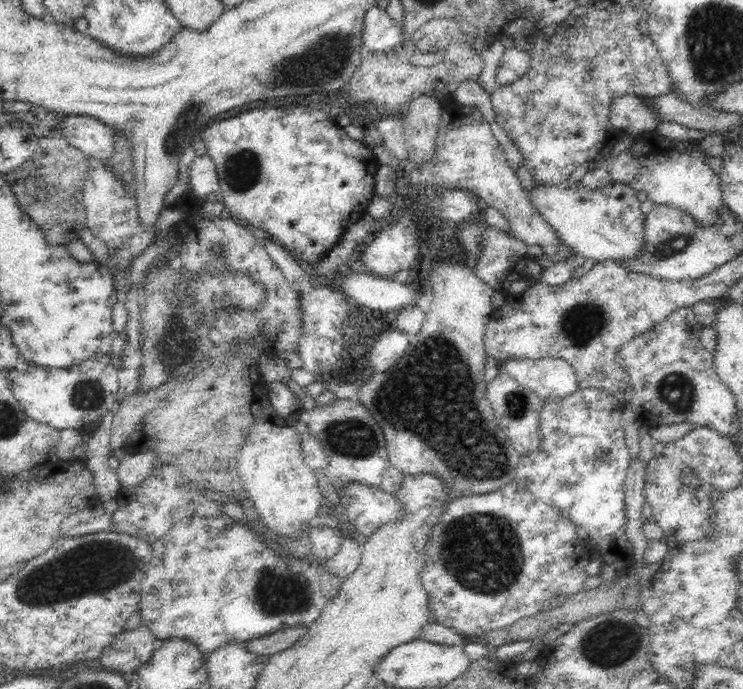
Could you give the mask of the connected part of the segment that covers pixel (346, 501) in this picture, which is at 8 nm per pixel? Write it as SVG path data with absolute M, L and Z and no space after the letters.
M348 481L341 488L341 502L343 502L346 518L354 526L354 534L361 539L372 534L379 526L403 517L403 508L394 494L358 482Z

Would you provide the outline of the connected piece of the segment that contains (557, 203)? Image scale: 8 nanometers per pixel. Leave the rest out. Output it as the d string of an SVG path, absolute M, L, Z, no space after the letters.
M609 183L597 190L588 190L584 186L572 189L563 188L559 185L535 184L530 198L531 204L544 217L544 220L557 232L557 235L576 253L592 258L594 262L602 262L608 259L636 260L644 252L644 220L646 214L642 213L641 203L638 200L637 190L630 185L622 183Z

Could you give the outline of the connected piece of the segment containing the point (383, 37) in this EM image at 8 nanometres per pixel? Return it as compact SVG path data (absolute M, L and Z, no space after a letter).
M370 6L364 16L362 42L366 52L388 52L401 44L401 28L385 10Z

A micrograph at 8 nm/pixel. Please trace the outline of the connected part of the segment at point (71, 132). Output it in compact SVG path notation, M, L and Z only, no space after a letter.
M65 115L62 122L66 141L84 155L106 161L115 152L115 128L84 115Z

